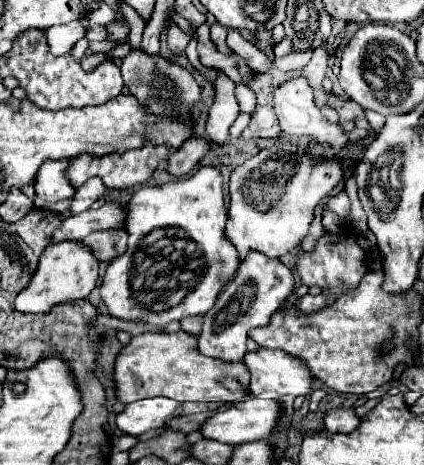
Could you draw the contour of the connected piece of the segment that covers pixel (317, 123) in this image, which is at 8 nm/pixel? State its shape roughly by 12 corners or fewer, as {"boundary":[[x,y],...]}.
{"boundary":[[307,77],[273,91],[281,129],[291,139],[309,137],[335,153],[347,133],[319,113]]}

